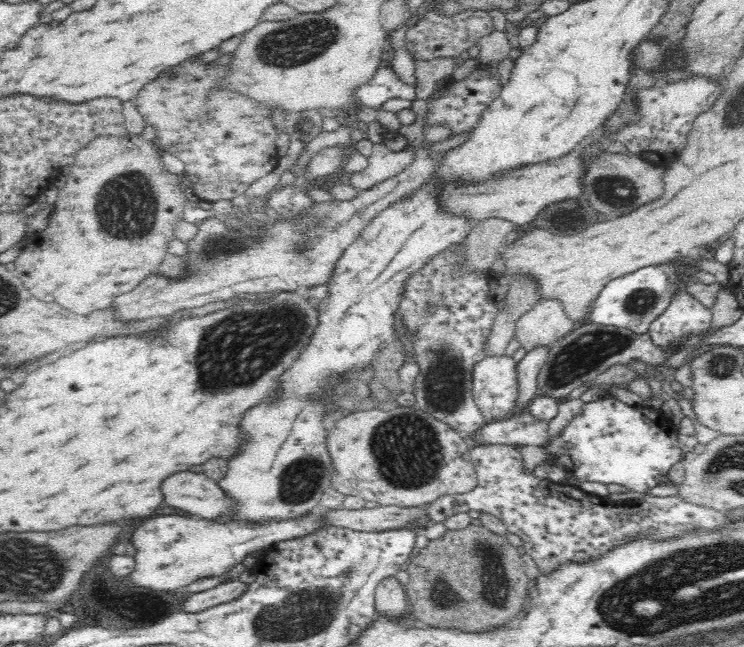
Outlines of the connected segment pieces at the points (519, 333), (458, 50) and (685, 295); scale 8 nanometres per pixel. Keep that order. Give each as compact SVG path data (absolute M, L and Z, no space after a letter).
M544 302L518 320L515 338L528 353L538 348L552 348L576 327L564 316L560 302Z
M428 6L420 18L408 22L407 42L410 54L417 54L423 59L438 57L458 58L462 52L480 43L483 37L495 31L490 14L482 11L467 11L456 17L444 17L436 10L437 6Z
M678 290L674 296L666 313L652 321L649 328L648 334L658 346L705 331L712 324L712 311L686 290Z

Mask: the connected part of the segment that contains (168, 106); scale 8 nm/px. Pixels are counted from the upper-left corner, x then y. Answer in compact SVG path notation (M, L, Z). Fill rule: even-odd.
M184 62L174 78L160 76L134 99L147 124L156 128L164 151L185 164L184 175L192 183L195 195L211 203L243 196L252 184L272 174L279 162L271 111L236 92L210 92L222 74L224 68L210 70L198 62ZM208 94L214 96L206 102Z

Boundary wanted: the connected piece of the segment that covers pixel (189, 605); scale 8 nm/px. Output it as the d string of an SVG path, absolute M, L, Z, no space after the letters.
M224 581L211 589L196 592L190 596L183 603L184 612L202 612L202 610L208 610L208 608L219 604L234 602L236 598L240 598L249 588L251 586L242 581Z

